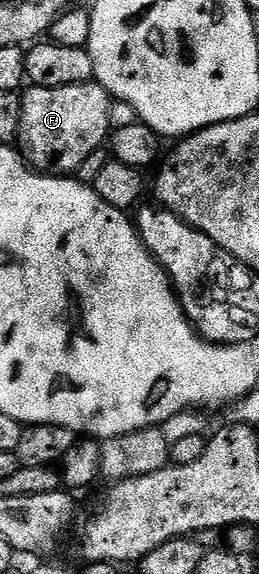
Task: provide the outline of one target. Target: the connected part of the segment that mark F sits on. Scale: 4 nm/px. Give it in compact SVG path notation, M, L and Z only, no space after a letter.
M94 80L85 84L69 84L65 88L28 85L19 99L21 120L17 149L23 161L41 174L74 175L85 159L108 141L113 130L109 120L112 101L104 86Z

